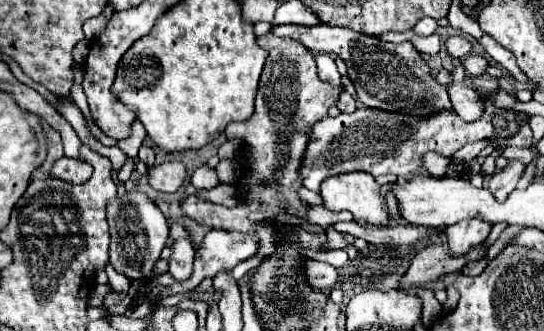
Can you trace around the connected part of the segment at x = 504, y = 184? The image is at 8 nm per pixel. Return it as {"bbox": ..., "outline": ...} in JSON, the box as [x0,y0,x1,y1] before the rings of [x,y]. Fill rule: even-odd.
{"bbox":[488,160,526,202],"outline":[[[512,160],[502,172],[490,176],[490,182],[488,182],[488,190],[494,194],[494,198],[498,202],[504,202],[508,198],[508,194],[516,188],[516,182],[520,180],[522,172],[526,170],[526,166],[518,160]]]}

